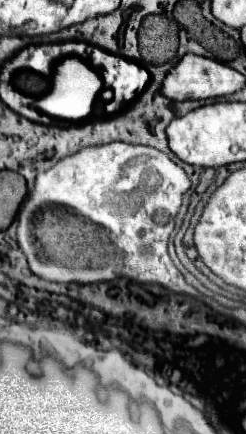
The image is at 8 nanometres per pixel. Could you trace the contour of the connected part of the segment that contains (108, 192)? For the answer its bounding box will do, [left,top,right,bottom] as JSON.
[18,142,198,298]

